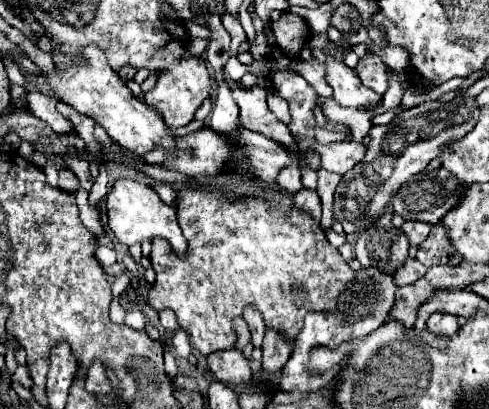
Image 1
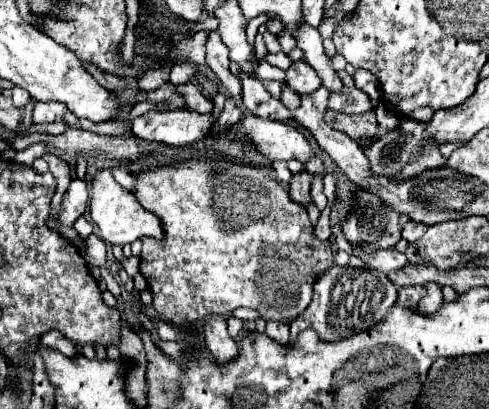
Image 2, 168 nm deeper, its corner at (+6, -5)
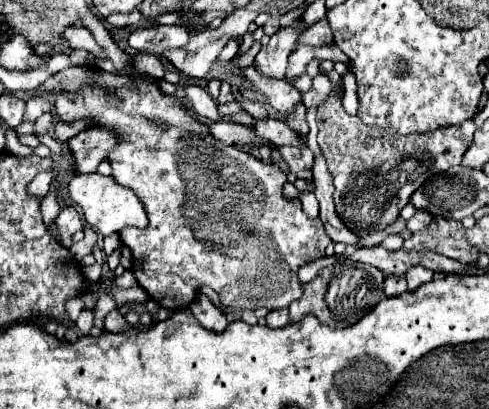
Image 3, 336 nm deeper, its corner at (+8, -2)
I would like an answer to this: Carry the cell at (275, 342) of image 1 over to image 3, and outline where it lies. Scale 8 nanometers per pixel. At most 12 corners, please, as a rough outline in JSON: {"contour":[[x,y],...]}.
{"contour":[[276,309],[266,315],[270,329],[288,325],[288,309]]}

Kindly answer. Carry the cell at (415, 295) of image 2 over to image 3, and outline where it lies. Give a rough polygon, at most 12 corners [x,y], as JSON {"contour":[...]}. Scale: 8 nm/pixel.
{"contour":[[386,277],[384,293],[388,297],[408,291],[404,277]]}

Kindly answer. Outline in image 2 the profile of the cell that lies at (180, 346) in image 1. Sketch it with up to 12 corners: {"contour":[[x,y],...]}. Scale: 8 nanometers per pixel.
{"contour":[[164,320],[156,322],[160,340],[178,340],[176,330]]}

